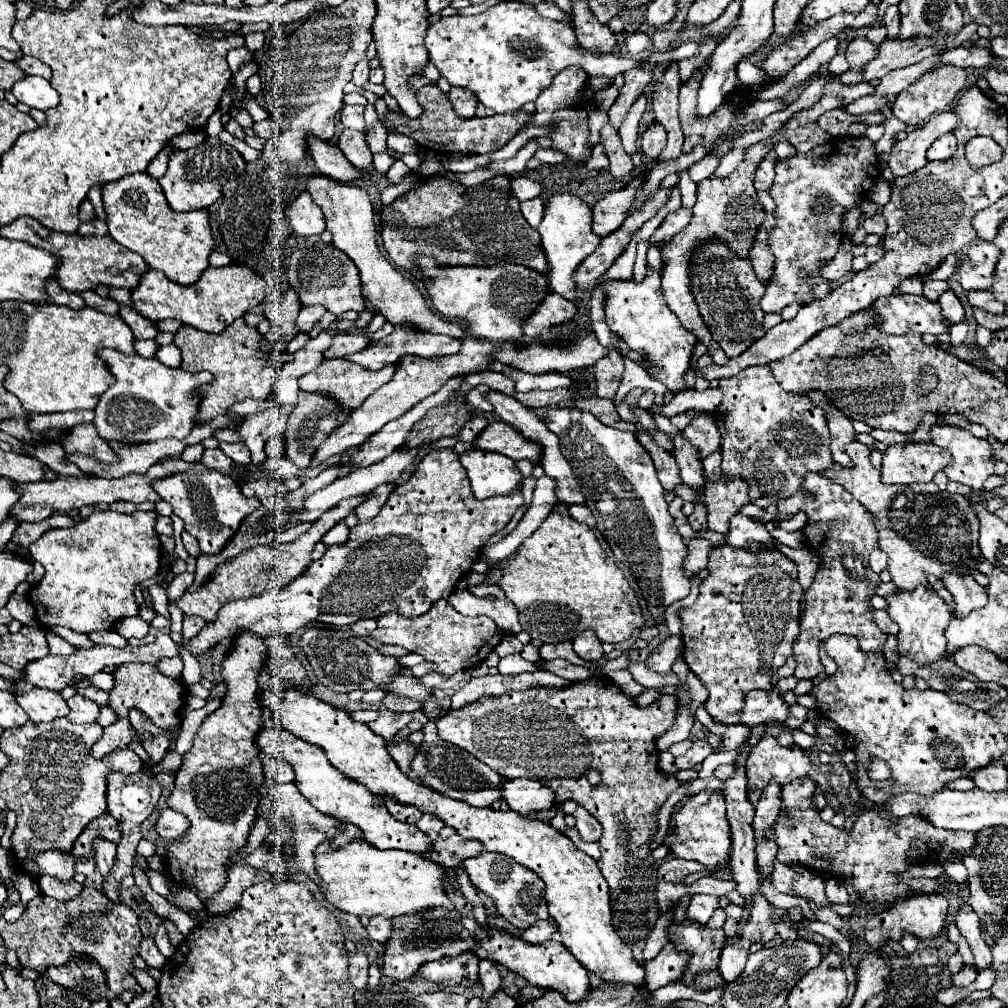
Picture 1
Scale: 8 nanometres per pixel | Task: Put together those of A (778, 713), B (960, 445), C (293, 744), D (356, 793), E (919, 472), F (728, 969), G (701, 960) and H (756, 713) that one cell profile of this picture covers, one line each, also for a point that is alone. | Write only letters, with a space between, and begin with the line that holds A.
A H
B
C D
E
F
G

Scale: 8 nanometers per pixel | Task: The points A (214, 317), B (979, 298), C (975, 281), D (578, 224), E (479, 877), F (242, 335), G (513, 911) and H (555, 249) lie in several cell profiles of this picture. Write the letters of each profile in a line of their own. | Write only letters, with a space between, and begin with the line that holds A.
A
B
C
D H
E G
F

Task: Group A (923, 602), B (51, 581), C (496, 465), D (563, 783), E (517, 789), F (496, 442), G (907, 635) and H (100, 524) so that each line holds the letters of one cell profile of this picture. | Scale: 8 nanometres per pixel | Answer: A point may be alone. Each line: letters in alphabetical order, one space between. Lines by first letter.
A G
B H
C
D
E
F

